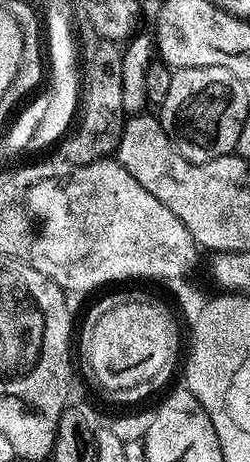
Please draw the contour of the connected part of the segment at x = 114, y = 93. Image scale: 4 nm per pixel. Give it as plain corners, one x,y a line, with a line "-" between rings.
118,42
99,48
88,72
88,98
82,132
72,143
62,143
66,148
66,162
69,159
77,163
92,163
98,159
114,156
119,150
123,136
125,112
121,101
121,65
123,52

